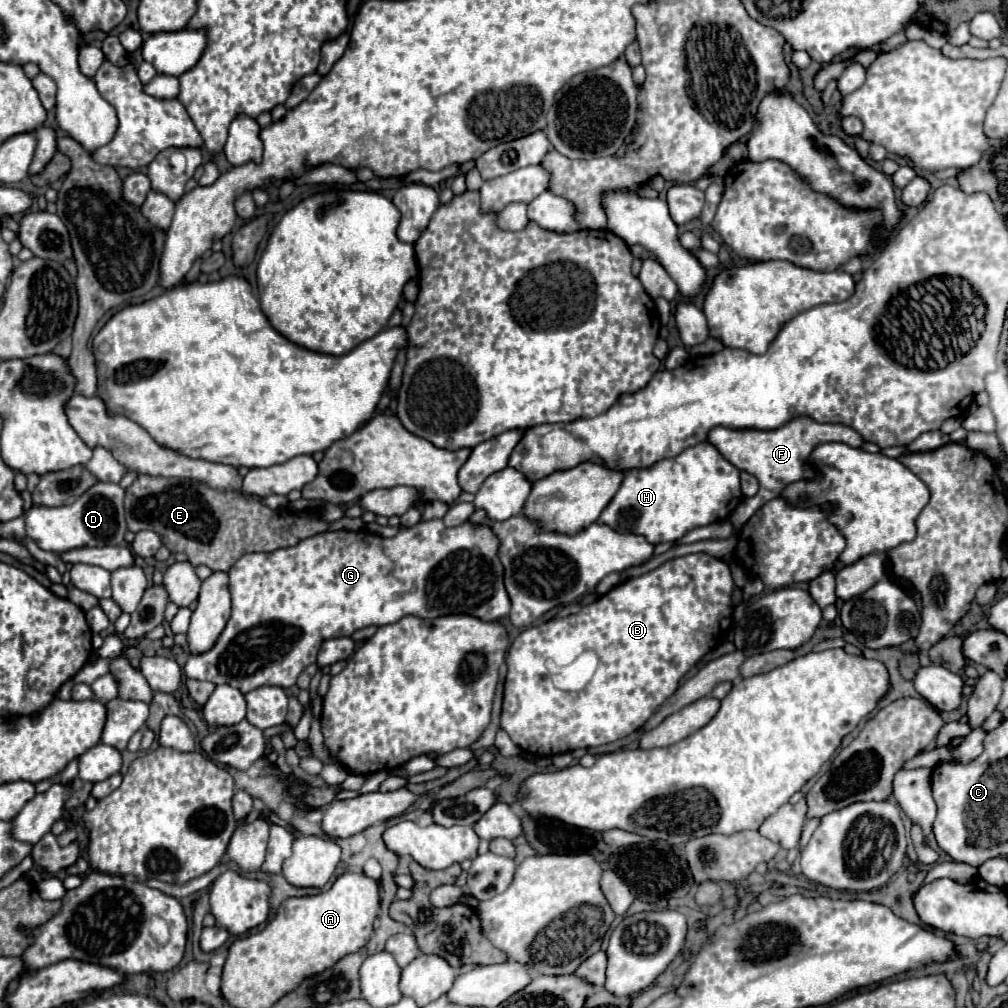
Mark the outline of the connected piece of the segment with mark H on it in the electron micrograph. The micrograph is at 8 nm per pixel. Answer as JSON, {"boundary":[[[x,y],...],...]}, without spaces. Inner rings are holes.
{"boundary":[[[701,442],[675,458],[655,462],[655,466],[629,470],[621,488],[601,512],[599,522],[617,532],[639,534],[651,544],[661,544],[679,540],[691,528],[727,519],[739,502],[739,470],[713,444]]]}

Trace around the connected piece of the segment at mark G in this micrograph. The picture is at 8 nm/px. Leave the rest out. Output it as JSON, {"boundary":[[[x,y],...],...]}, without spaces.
{"boundary":[[[427,520],[427,522],[419,522],[411,528],[403,528],[399,530],[399,534],[395,538],[383,538],[377,536],[369,530],[357,530],[357,532],[349,532],[349,530],[337,530],[337,532],[323,532],[323,534],[315,534],[311,538],[301,540],[295,546],[289,548],[279,548],[273,552],[253,552],[253,554],[245,554],[237,560],[237,564],[229,570],[229,590],[231,590],[231,600],[233,600],[233,612],[231,618],[225,626],[225,630],[221,632],[221,636],[217,638],[217,642],[213,644],[211,650],[203,652],[203,654],[191,654],[183,672],[187,678],[195,678],[195,680],[209,680],[213,684],[229,684],[237,690],[241,690],[243,694],[261,688],[261,686],[279,686],[279,688],[291,688],[299,674],[317,660],[317,652],[321,648],[321,644],[325,640],[331,638],[339,638],[339,636],[351,636],[355,630],[361,630],[365,626],[385,626],[385,624],[393,624],[397,620],[401,620],[403,616],[419,616],[419,618],[437,618],[437,616],[445,616],[445,614],[471,614],[477,616],[481,620],[501,620],[509,614],[511,602],[509,596],[505,592],[503,586],[503,566],[497,558],[497,546],[499,540],[495,538],[495,534],[481,526],[473,526],[471,522],[463,522],[455,528],[445,526],[443,520]]]}

